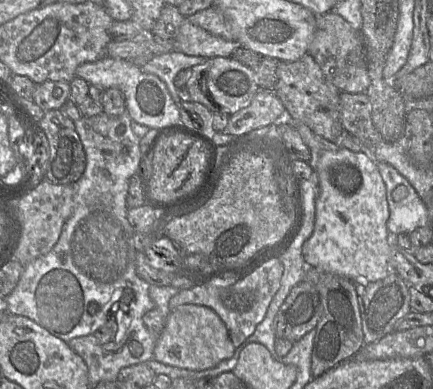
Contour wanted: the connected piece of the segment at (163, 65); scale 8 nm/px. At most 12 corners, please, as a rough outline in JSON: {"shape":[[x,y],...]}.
{"shape":[[178,51],[154,56],[141,68],[166,84],[180,111],[174,84],[181,70],[204,63],[201,56]]}

